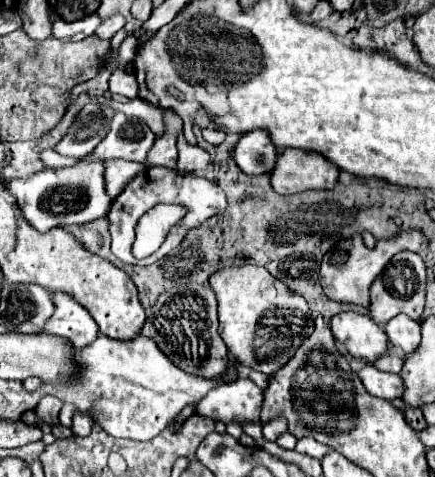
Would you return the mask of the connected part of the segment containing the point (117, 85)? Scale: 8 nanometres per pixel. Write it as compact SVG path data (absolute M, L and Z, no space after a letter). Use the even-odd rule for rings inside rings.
M118 67L118 69L112 71L108 85L110 85L112 95L124 95L124 97L130 97L130 99L138 97L136 77L132 73L128 73L124 67Z

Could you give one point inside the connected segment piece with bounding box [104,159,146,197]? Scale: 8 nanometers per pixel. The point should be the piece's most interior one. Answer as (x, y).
(118, 174)

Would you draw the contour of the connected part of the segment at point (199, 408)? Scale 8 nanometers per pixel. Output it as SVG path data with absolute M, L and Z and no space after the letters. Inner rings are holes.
M238 379L234 383L218 381L218 387L194 405L194 413L224 423L260 423L260 407L262 389L250 379Z

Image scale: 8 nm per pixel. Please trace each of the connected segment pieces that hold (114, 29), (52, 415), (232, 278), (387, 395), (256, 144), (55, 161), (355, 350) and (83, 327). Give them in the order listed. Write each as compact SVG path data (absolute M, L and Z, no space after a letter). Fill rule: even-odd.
M114 13L112 17L108 17L108 19L104 19L104 21L100 23L96 35L98 35L100 39L112 39L124 25L126 25L126 19L124 19L120 13Z
M46 395L46 397L40 399L40 403L36 407L36 417L42 419L42 421L46 421L48 425L58 425L60 423L58 421L60 409L62 409L62 401L56 399L56 397L52 397L52 395Z
M254 265L224 267L210 275L210 287L218 301L218 333L238 363L270 375L278 367L284 367L306 339L304 331L310 323L306 299L272 277L266 269Z
M366 365L364 369L360 369L358 377L362 379L366 391L374 397L390 401L404 393L404 383L402 383L400 375L378 371L374 365Z
M262 129L244 133L234 145L234 161L246 175L270 173L274 169L276 157L276 147L272 145L268 133Z
M46 149L46 151L42 151L40 161L42 161L46 167L58 169L58 167L68 167L68 165L74 165L78 159L72 159L72 157L62 157L62 155L54 153L52 149Z
M344 311L334 315L330 325L334 337L346 345L350 355L364 363L374 363L388 349L384 329L368 315Z
M54 293L54 315L46 321L44 331L72 343L74 349L90 345L98 335L98 325L92 315L66 293Z

